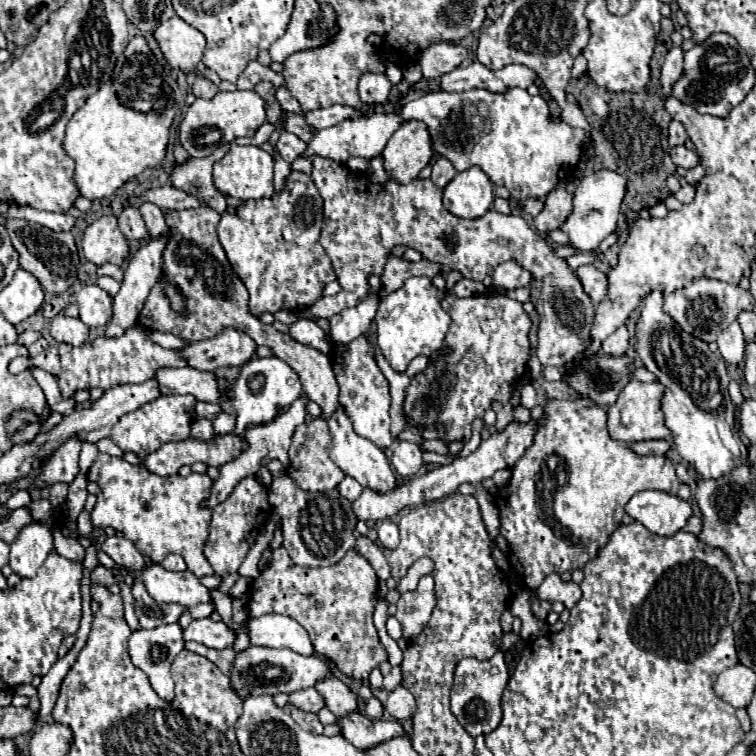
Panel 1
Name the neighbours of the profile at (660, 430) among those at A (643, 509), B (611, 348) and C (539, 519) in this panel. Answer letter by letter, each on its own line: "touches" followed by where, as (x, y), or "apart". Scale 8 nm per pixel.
A: apart
B: apart
C: touches (609, 433)

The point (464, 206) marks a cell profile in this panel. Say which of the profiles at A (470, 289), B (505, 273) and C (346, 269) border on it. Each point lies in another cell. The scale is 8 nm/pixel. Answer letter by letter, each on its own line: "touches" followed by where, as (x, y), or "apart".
A: apart
B: apart
C: touches (460, 216)

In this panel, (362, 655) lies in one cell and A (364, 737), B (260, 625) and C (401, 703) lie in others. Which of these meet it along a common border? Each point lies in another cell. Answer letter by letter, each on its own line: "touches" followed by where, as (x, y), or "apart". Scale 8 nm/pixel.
A: apart
B: touches (291, 618)
C: apart

